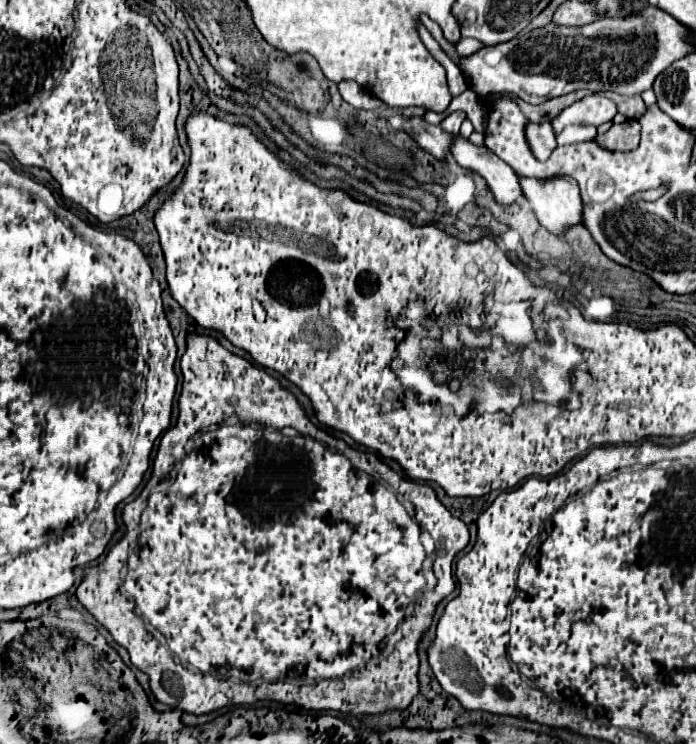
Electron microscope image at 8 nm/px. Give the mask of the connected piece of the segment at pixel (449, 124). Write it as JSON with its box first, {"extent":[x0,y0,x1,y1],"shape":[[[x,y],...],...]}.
{"extent":[442,112,466,134],"shape":[[[454,112],[454,114],[450,114],[450,116],[442,122],[442,130],[446,130],[448,134],[458,134],[464,120],[466,120],[466,112]]]}

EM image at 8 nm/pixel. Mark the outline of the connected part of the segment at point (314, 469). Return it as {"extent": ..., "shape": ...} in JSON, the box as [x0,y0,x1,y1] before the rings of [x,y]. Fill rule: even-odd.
{"extent":[76,334,468,718],"shape":[[[190,334],[190,336],[188,336],[188,348],[186,348],[186,352],[184,352],[184,356],[182,356],[182,360],[180,360],[180,368],[182,368],[182,376],[184,376],[184,382],[182,382],[182,394],[180,394],[180,400],[178,400],[178,408],[180,408],[180,416],[178,416],[178,424],[176,424],[176,426],[174,426],[174,428],[170,428],[170,430],[166,430],[166,432],[165,432],[165,433],[164,433],[164,434],[163,434],[163,435],[162,435],[162,437],[161,437],[161,442],[160,442],[160,445],[159,445],[159,449],[158,449],[158,452],[157,452],[157,455],[156,455],[156,456],[155,456],[155,458],[154,458],[154,459],[153,459],[153,471],[152,471],[152,472],[153,472],[153,473],[152,473],[152,476],[151,476],[151,478],[150,478],[150,480],[149,480],[149,482],[148,482],[148,483],[147,483],[147,484],[146,484],[146,485],[145,485],[145,486],[144,486],[144,488],[143,488],[143,490],[142,490],[142,492],[141,492],[141,493],[140,493],[140,495],[139,495],[139,496],[138,496],[138,497],[137,497],[137,498],[136,498],[136,499],[134,499],[134,500],[133,500],[133,501],[131,501],[131,502],[130,502],[130,503],[128,503],[128,504],[130,504],[130,510],[132,510],[132,512],[134,512],[134,502],[147,502],[147,500],[148,500],[148,506],[146,506],[146,510],[144,510],[144,514],[142,514],[142,520],[140,520],[140,530],[142,530],[142,534],[140,534],[140,538],[138,538],[138,544],[140,544],[140,546],[138,546],[138,554],[136,554],[136,552],[134,552],[134,554],[132,554],[132,556],[128,556],[128,548],[130,548],[130,542],[132,542],[132,540],[134,540],[134,536],[136,536],[136,534],[138,534],[138,526],[128,526],[128,524],[136,524],[136,522],[134,522],[134,520],[126,520],[126,518],[128,518],[128,506],[125,506],[125,507],[124,507],[124,510],[123,510],[123,512],[122,512],[122,516],[121,516],[121,522],[122,522],[122,525],[123,525],[123,527],[124,527],[124,528],[125,528],[125,533],[127,533],[127,534],[125,534],[125,535],[124,535],[124,536],[123,536],[123,538],[122,538],[122,539],[121,539],[121,540],[119,540],[119,541],[120,541],[120,542],[118,542],[118,544],[115,544],[115,545],[113,545],[113,546],[111,546],[111,547],[110,547],[110,548],[109,548],[109,549],[111,549],[111,550],[110,550],[110,554],[108,554],[108,556],[106,556],[106,560],[104,560],[104,562],[102,562],[102,564],[100,564],[100,566],[98,566],[98,568],[90,568],[90,570],[86,570],[86,578],[84,578],[84,582],[82,582],[82,584],[80,584],[80,586],[78,586],[78,590],[76,590],[76,596],[78,596],[78,600],[80,600],[80,602],[82,602],[82,604],[84,604],[84,606],[86,606],[86,610],[88,610],[88,612],[90,612],[90,614],[94,614],[94,616],[104,616],[104,584],[112,584],[112,588],[122,588],[122,574],[120,574],[120,572],[121,572],[121,570],[122,570],[122,568],[123,568],[123,567],[124,567],[124,565],[125,565],[125,562],[128,562],[128,566],[130,566],[130,572],[128,572],[128,578],[126,578],[126,582],[124,582],[124,590],[126,590],[126,596],[128,596],[128,598],[130,598],[130,600],[134,600],[134,606],[136,606],[136,612],[138,612],[138,614],[140,614],[140,618],[142,618],[142,622],[144,622],[144,624],[152,624],[152,626],[154,626],[154,628],[156,628],[156,630],[160,630],[160,632],[162,632],[162,634],[164,634],[164,640],[166,640],[166,644],[162,644],[162,642],[158,642],[158,640],[156,640],[156,638],[154,638],[154,636],[152,636],[152,634],[150,634],[150,632],[148,632],[148,630],[146,630],[146,628],[144,628],[144,626],[142,626],[142,628],[140,628],[140,626],[138,626],[138,624],[134,624],[134,620],[132,620],[132,614],[130,614],[130,616],[124,616],[124,622],[122,622],[122,630],[118,630],[118,632],[112,632],[112,636],[114,636],[114,640],[116,640],[116,642],[118,642],[118,644],[120,644],[120,646],[124,646],[124,648],[126,648],[126,650],[128,650],[128,652],[130,652],[130,660],[132,660],[132,664],[134,664],[134,666],[138,666],[138,668],[140,668],[140,670],[142,670],[142,672],[146,672],[146,674],[148,674],[148,676],[150,676],[150,688],[152,688],[152,692],[154,692],[154,694],[156,694],[156,698],[158,698],[158,700],[160,700],[160,702],[164,702],[164,704],[168,704],[168,706],[172,706],[172,708],[178,708],[178,710],[182,710],[182,712],[192,712],[192,714],[206,714],[206,712],[212,712],[212,710],[218,710],[218,708],[222,708],[222,706],[232,706],[232,704],[254,704],[254,702],[258,702],[258,700],[276,700],[276,702],[284,702],[284,704],[298,704],[298,706],[302,706],[302,708],[306,708],[306,710],[322,710],[322,708],[332,708],[332,710],[340,710],[340,712],[344,712],[344,714],[350,714],[350,716],[354,716],[354,718],[360,718],[360,716],[364,716],[364,714],[380,714],[380,712],[384,712],[384,710],[392,710],[392,708],[406,708],[406,706],[408,706],[408,704],[410,704],[410,702],[412,702],[412,698],[414,698],[414,696],[416,696],[416,694],[418,694],[418,676],[416,676],[416,674],[418,674],[418,664],[420,664],[420,660],[418,660],[418,654],[416,654],[416,648],[418,648],[418,642],[420,642],[420,636],[422,636],[422,632],[424,632],[424,630],[426,630],[426,628],[428,628],[428,624],[426,624],[426,614],[428,614],[428,612],[430,612],[430,616],[432,616],[432,612],[434,612],[434,608],[436,608],[436,604],[438,604],[438,602],[440,602],[440,600],[442,600],[442,598],[446,598],[446,596],[448,596],[448,594],[450,594],[450,592],[452,592],[452,590],[454,590],[454,588],[456,588],[456,586],[454,586],[454,580],[452,580],[452,560],[454,560],[454,556],[456,556],[456,554],[458,554],[458,552],[460,552],[460,550],[464,550],[464,548],[466,548],[466,544],[468,544],[468,528],[466,528],[466,524],[464,524],[464,522],[462,522],[462,520],[458,520],[458,518],[454,518],[454,516],[450,516],[450,512],[448,512],[448,510],[446,510],[446,508],[444,508],[444,506],[442,506],[442,502],[440,502],[440,500],[438,500],[438,498],[436,498],[436,492],[434,492],[434,490],[432,490],[432,488],[430,488],[430,486],[428,486],[428,484],[418,484],[418,482],[412,482],[412,480],[408,480],[408,478],[402,478],[402,476],[400,476],[400,474],[396,474],[396,472],[392,472],[392,470],[390,470],[390,468],[388,468],[388,466],[386,466],[386,464],[382,464],[382,462],[380,462],[380,460],[378,460],[378,462],[376,462],[376,468],[372,468],[372,472],[380,472],[380,480],[384,480],[384,484],[390,484],[390,486],[392,486],[392,488],[396,488],[396,492],[400,492],[400,494],[402,494],[402,496],[406,496],[406,498],[408,498],[408,500],[410,500],[410,502],[412,502],[412,506],[414,506],[414,508],[416,508],[416,522],[418,522],[418,524],[420,524],[420,526],[422,526],[422,528],[424,528],[424,530],[428,530],[428,532],[430,532],[430,536],[432,536],[432,538],[434,538],[434,542],[436,542],[436,544],[442,544],[442,546],[438,546],[438,548],[436,548],[436,550],[434,550],[434,562],[432,562],[432,570],[434,570],[434,574],[436,574],[436,578],[438,578],[438,582],[436,582],[436,586],[434,586],[434,588],[432,588],[432,590],[428,590],[428,592],[426,592],[426,594],[424,594],[424,596],[420,596],[420,594],[422,594],[422,588],[424,588],[424,586],[426,586],[426,580],[424,580],[424,574],[422,574],[422,562],[424,562],[424,558],[426,558],[426,552],[424,552],[424,548],[422,548],[422,544],[420,544],[420,526],[418,526],[418,524],[416,524],[416,522],[414,522],[414,518],[410,518],[410,516],[408,516],[408,512],[406,512],[406,508],[404,508],[404,504],[400,504],[400,500],[398,500],[398,498],[396,498],[396,494],[394,494],[394,492],[392,492],[392,490],[390,490],[390,488],[388,488],[388,486],[384,486],[384,484],[382,484],[382,482],[380,482],[380,480],[376,480],[376,478],[372,478],[372,476],[368,476],[368,474],[364,474],[364,472],[362,472],[362,470],[358,470],[358,468],[354,468],[354,466],[352,466],[352,464],[350,464],[350,460],[348,460],[348,458],[346,458],[346,456],[342,456],[342,454],[336,454],[336,452],[332,452],[332,450],[330,450],[330,448],[328,448],[328,446],[326,446],[326,444],[322,444],[322,438],[324,438],[324,432],[322,432],[322,430],[318,430],[318,428],[316,428],[316,426],[314,426],[314,424],[312,424],[312,422],[310,422],[310,420],[308,420],[308,418],[306,418],[306,414],[304,414],[304,412],[302,412],[302,408],[300,408],[300,406],[298,406],[298,400],[296,400],[296,398],[294,398],[294,396],[292,396],[292,392],[290,392],[290,390],[284,390],[284,388],[282,388],[282,386],[280,386],[280,384],[278,384],[278,382],[276,382],[276,380],[274,380],[274,378],[272,378],[272,376],[268,376],[268,374],[266,374],[266,372],[264,372],[264,370],[260,370],[260,368],[254,368],[254,366],[252,366],[252,364],[250,364],[250,362],[248,362],[248,360],[244,360],[244,358],[240,358],[240,356],[234,356],[234,354],[230,354],[230,352],[228,352],[228,350],[226,350],[226,348],[222,348],[222,346],[220,346],[220,344],[218,344],[218,342],[216,342],[216,340],[214,340],[214,338],[212,338],[212,336],[198,336],[198,334]],[[246,400],[258,400],[258,416],[268,416],[268,426],[270,426],[270,424],[272,424],[272,426],[276,426],[276,428],[296,428],[296,430],[298,430],[298,432],[300,432],[300,434],[298,434],[298,432],[294,432],[294,430],[274,430],[274,428],[262,428],[262,426],[258,426],[258,430],[256,430],[256,428],[254,428],[254,426],[248,426],[248,424],[242,424],[242,422],[240,422],[240,420],[246,420],[246,414],[248,414],[248,412],[246,412],[246,404],[248,404],[248,402],[246,402]],[[232,416],[234,416],[234,418],[236,418],[236,422],[238,422],[238,424],[232,424],[232,426],[230,426],[230,424],[222,424],[222,422],[226,422],[226,420],[228,420],[228,418],[232,418]],[[216,424],[222,424],[222,426],[220,426],[220,432],[202,432],[202,434],[198,434],[198,436],[194,436],[194,434],[196,434],[196,432],[200,432],[200,428],[210,428],[210,426],[216,426]],[[186,442],[188,442],[188,444],[190,444],[190,446],[188,446],[188,454],[186,454],[186,458],[184,458],[184,460],[182,460],[182,462],[180,462],[180,470],[178,470],[178,474],[176,474],[176,478],[174,478],[174,480],[172,480],[172,482],[170,482],[170,484],[168,484],[168,486],[166,486],[166,488],[164,488],[164,490],[162,490],[162,492],[154,492],[154,494],[151,494],[151,489],[152,489],[152,487],[153,487],[153,486],[156,486],[156,484],[158,484],[158,483],[160,483],[160,482],[161,482],[161,481],[163,481],[163,480],[166,480],[166,479],[167,479],[167,478],[168,478],[168,477],[169,477],[169,474],[170,474],[170,472],[171,472],[171,470],[172,470],[172,468],[173,468],[173,464],[174,464],[174,461],[175,461],[175,457],[174,457],[174,456],[176,456],[176,450],[178,450],[178,448],[185,448],[185,444],[186,444]],[[418,596],[420,596],[420,604],[418,604],[418,606],[416,606],[416,608],[414,608],[414,612],[412,612],[412,620],[408,620],[408,622],[404,622],[404,624],[400,624],[400,622],[402,622],[402,620],[404,620],[404,618],[406,618],[406,608],[408,608],[408,606],[410,606],[410,604],[412,604],[412,602],[414,602],[414,600],[416,600],[416,598],[418,598]],[[398,626],[402,626],[402,644],[398,644],[398,650],[394,650],[394,652],[392,652],[392,654],[388,654],[388,652],[386,652],[386,638],[388,638],[388,636],[390,636],[390,634],[394,634],[394,632],[396,632],[396,628],[398,628]],[[200,672],[202,672],[202,676],[218,676],[218,678],[222,678],[222,680],[224,680],[224,682],[202,682],[202,680],[200,680]]]}

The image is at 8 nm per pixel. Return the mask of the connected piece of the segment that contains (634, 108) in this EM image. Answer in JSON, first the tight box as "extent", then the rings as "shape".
{"extent":[608,92,646,120],"shape":[[[608,92],[608,96],[618,104],[618,112],[622,112],[628,118],[638,120],[646,110],[646,104],[640,96],[620,96],[620,94],[614,94],[614,92]]]}

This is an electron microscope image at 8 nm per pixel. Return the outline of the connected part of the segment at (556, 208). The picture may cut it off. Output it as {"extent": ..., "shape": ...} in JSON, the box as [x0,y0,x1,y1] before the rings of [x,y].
{"extent":[518,174,582,234],"shape":[[[518,174],[518,180],[520,180],[520,188],[524,192],[526,202],[530,204],[532,212],[536,214],[536,220],[546,230],[550,230],[554,234],[562,234],[562,230],[566,230],[568,226],[580,224],[580,220],[582,220],[582,216],[580,216],[582,200],[580,200],[578,184],[572,176],[560,174],[560,176],[552,176],[548,180],[536,180],[536,178],[526,178],[526,176]]]}

